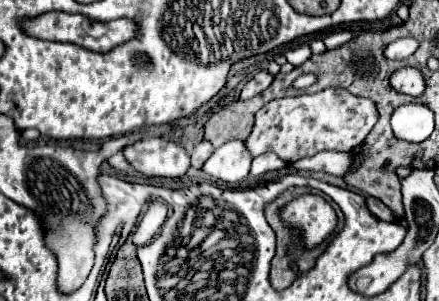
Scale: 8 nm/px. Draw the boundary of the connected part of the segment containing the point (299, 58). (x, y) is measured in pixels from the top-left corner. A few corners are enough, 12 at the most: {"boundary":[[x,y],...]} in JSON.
{"boundary":[[306,43],[286,51],[294,67],[310,59],[312,51]]}

